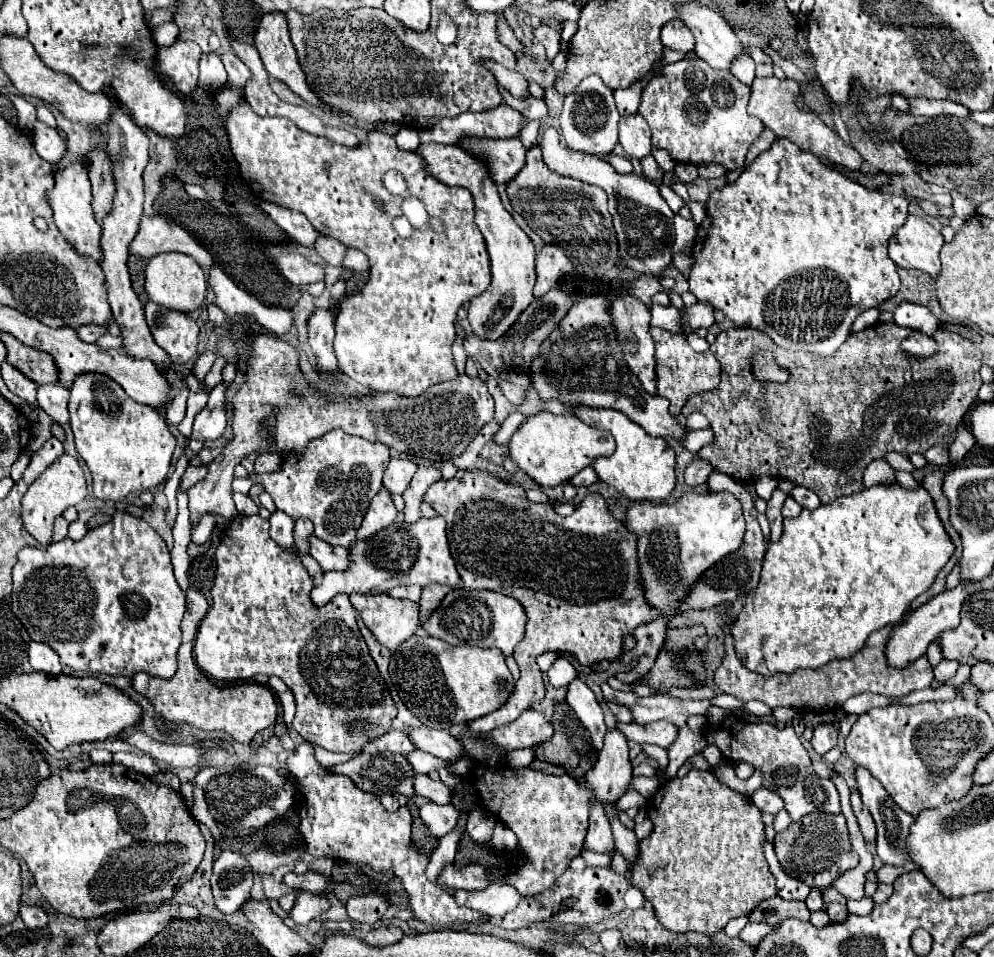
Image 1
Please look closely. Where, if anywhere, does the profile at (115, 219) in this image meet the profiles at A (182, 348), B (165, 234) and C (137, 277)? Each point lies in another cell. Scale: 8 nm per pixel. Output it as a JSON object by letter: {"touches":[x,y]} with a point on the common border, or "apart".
{"A":{"touches":[153,337]},"B":{"touches":[134,235]},"C":{"touches":[131,282]}}

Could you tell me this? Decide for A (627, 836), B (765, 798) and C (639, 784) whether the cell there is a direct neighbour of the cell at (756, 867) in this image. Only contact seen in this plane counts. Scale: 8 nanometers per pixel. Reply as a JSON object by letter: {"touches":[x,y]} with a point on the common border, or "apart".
{"A":{"touches":[634,859]},"B":{"touches":[754,805]},"C":{"touches":[655,792]}}

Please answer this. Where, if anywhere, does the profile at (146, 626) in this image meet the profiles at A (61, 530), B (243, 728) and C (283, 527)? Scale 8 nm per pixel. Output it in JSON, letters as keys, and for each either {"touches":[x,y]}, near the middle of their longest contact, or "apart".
{"A":{"touches":[59,540]},"B":{"touches":[177,652]},"C":"apart"}

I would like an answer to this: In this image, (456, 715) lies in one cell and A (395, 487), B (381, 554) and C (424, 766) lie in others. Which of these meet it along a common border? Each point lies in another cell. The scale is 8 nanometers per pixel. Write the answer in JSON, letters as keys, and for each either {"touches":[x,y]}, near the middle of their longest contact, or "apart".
{"A":"apart","B":"apart","C":"apart"}

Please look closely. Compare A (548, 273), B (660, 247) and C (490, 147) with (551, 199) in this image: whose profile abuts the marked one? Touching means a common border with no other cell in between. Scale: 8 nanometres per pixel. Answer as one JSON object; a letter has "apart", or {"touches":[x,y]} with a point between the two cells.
{"A":{"touches":[564,253]},"B":{"touches":[577,179]},"C":{"touches":[521,168]}}

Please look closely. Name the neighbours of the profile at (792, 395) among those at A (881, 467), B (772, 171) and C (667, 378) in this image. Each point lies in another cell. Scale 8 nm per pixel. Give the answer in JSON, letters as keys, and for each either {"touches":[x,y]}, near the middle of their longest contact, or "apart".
{"A":{"touches":[865,469]},"B":{"touches":[792,349]},"C":{"touches":[710,389]}}

